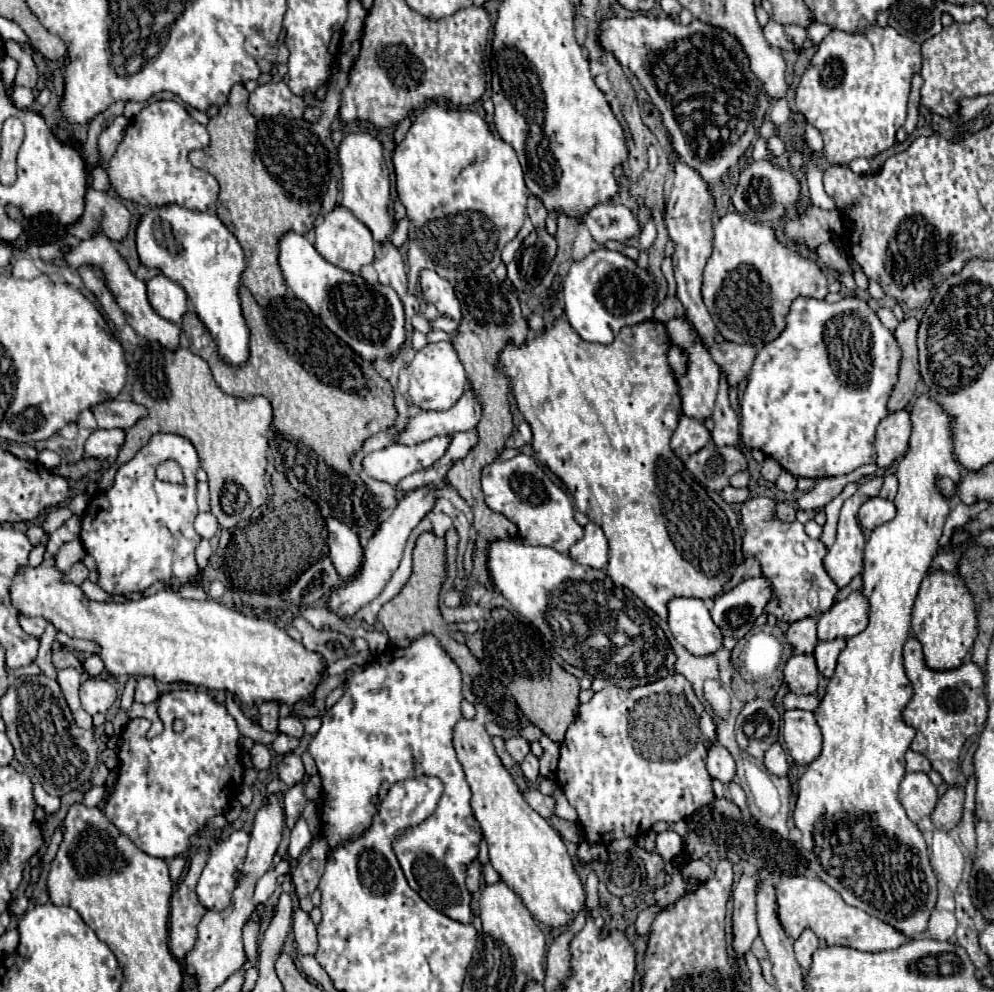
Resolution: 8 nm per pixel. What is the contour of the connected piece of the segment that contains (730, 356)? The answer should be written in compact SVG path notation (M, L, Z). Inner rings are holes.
M721 342L709 348L709 354L725 374L729 388L735 388L741 380L747 378L755 360L755 352L757 350L753 346L739 346L733 342Z

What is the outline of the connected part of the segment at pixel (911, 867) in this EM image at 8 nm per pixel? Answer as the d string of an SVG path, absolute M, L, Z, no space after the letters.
M921 394L911 406L909 450L897 464L897 516L891 522L877 526L865 546L861 592L869 602L869 624L863 632L845 640L847 644L839 654L837 670L829 680L819 708L815 710L815 718L823 734L823 748L821 754L811 764L807 764L803 776L799 778L799 796L793 810L795 826L803 834L803 856L819 880L837 890L847 904L857 906L871 916L883 918L883 922L891 922L897 930L911 938L927 928L929 914L935 910L937 878L929 864L925 838L907 818L897 798L899 782L905 776L903 754L909 750L909 744L915 738L915 728L903 722L901 716L903 708L913 696L913 686L903 666L903 646L909 638L911 612L919 584L937 554L943 524L951 510L951 502L937 486L939 478L953 478L955 484L961 482L961 470L953 454L953 416L945 412L945 408L929 394Z

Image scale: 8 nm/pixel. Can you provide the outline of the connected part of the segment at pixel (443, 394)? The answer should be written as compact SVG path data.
M437 342L427 344L425 348L415 352L413 362L407 366L409 372L409 402L419 406L421 410L449 410L465 392L467 388L467 376L463 370L463 364L459 362L459 356L455 354L455 348L451 342Z

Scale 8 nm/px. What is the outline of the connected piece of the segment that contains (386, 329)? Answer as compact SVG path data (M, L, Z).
M285 232L279 240L279 266L287 286L303 300L323 324L347 342L361 358L391 360L405 342L405 314L399 296L389 286L369 286L361 276L353 276L329 264L315 246L297 232Z

